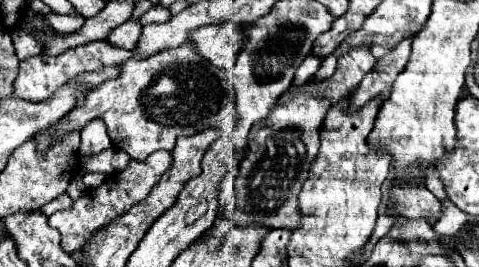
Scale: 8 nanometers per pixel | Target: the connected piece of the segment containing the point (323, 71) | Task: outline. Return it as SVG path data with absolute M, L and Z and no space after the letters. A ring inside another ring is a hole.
M330 54L330 56L324 58L324 62L322 62L320 70L316 72L316 76L318 76L318 78L324 78L324 76L330 76L334 70L336 70L336 56Z

